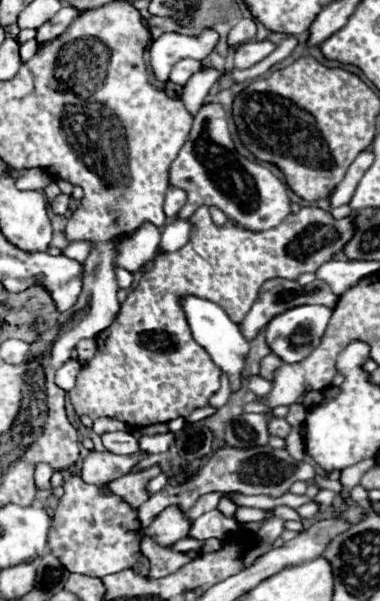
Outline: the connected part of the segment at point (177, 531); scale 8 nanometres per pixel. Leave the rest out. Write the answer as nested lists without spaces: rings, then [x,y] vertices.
[[[169,507],[169,511],[165,511],[165,515],[161,515],[161,519],[157,519],[157,523],[151,523],[145,531],[149,535],[153,535],[153,539],[157,539],[157,543],[167,547],[173,541],[183,539],[187,535],[189,521],[183,517],[181,511],[177,511],[177,507]]]

